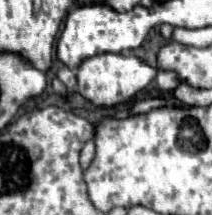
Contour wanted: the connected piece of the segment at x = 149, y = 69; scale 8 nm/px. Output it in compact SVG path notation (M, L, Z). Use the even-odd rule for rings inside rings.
M97 54L93 58L87 58L79 68L77 68L77 88L83 98L93 102L95 106L117 106L123 102L129 102L139 94L143 88L151 84L151 80L157 76L157 68L145 64L133 54Z

